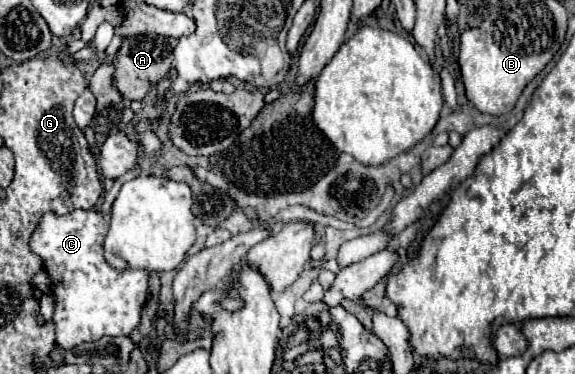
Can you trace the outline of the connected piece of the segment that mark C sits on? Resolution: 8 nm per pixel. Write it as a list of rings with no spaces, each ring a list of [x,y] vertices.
[[[73,210],[67,216],[45,214],[39,228],[33,232],[31,250],[43,258],[43,268],[51,278],[55,294],[55,330],[57,344],[71,350],[83,342],[95,342],[103,336],[129,336],[133,328],[139,326],[141,308],[147,300],[147,270],[115,270],[103,258],[103,240],[109,230],[109,222],[97,210]]]

